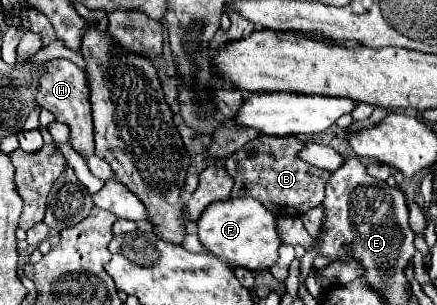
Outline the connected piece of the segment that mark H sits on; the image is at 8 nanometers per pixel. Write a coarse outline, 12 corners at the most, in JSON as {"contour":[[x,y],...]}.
{"contour":[[67,59],[43,65],[37,103],[71,129],[71,147],[103,181],[95,155],[85,69]]}

